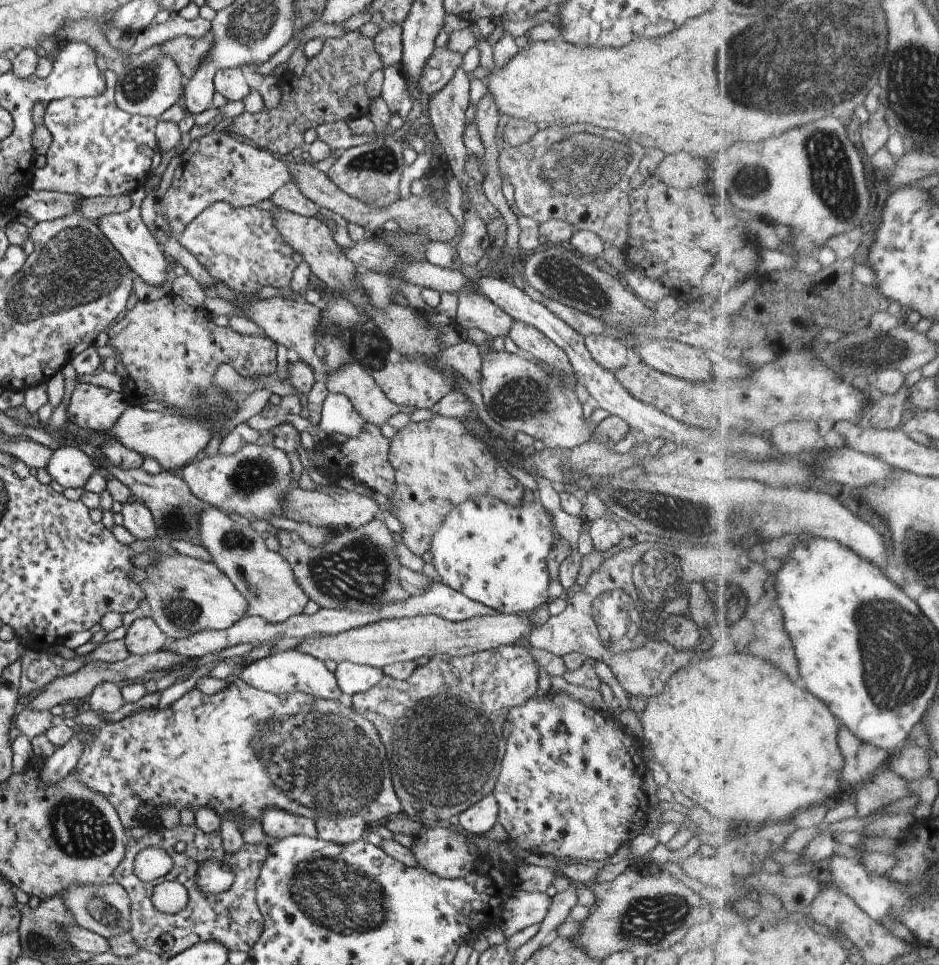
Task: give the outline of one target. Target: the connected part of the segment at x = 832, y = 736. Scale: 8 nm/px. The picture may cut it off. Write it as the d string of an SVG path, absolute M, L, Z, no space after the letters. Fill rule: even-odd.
M738 651L725 655L721 652L708 660L693 660L690 662L690 666L684 666L682 670L678 670L678 674L674 674L670 678L662 690L662 694L647 700L646 709L639 714L639 717L643 729L642 740L646 743L648 751L654 756L656 762L666 770L670 786L696 802L698 806L702 806L708 814L730 816L734 820L750 820L750 822L756 822L756 825L762 826L777 825L781 822L791 821L802 809L822 806L826 800L839 799L844 795L840 774L846 768L846 758L844 758L840 742L838 742L838 735L842 728L841 720L833 714L824 699L807 689L803 683L796 683L776 664L758 655Z

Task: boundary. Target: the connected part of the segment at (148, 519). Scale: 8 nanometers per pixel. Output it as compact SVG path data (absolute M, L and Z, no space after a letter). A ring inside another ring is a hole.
M140 502L125 503L122 506L122 523L126 530L136 538L136 540L154 540L158 538L158 528L150 513L150 510Z

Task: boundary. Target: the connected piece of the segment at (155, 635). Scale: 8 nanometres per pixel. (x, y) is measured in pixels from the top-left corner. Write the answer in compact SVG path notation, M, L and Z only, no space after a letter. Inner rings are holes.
M137 618L130 628L121 634L130 655L146 655L164 649L168 637L151 618Z

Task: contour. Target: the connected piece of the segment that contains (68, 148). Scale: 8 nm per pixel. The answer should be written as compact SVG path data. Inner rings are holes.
M106 70L103 74L106 87L99 96L65 97L56 99L46 106L43 126L50 132L53 140L50 149L45 154L46 166L36 169L32 174L31 188L33 190L78 194L83 198L129 195L141 186L144 187L147 178L152 174L152 158L158 149L155 136L158 118L130 115L120 110L115 100L118 75L112 70Z

